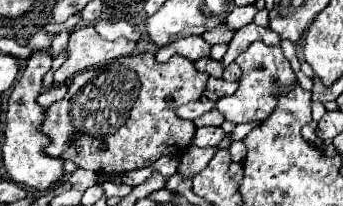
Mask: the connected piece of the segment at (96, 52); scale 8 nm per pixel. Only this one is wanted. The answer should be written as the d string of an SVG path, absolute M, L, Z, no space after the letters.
M79 27L69 37L69 59L55 71L55 83L65 83L73 75L99 67L111 59L127 57L135 47L135 41L123 37L105 41L93 27Z

